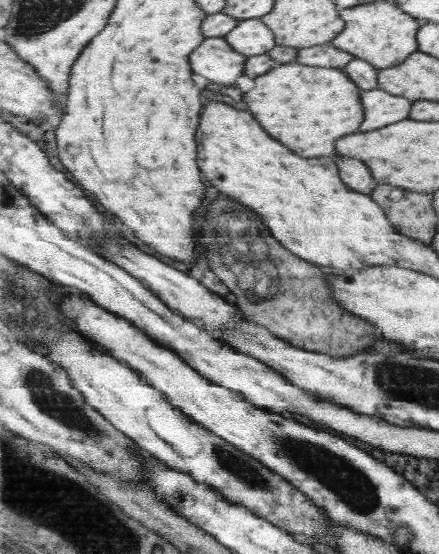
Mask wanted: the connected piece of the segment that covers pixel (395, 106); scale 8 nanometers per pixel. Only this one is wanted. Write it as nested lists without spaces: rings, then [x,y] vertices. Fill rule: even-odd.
[[[379,87],[375,91],[365,91],[367,121],[361,127],[363,131],[377,131],[393,123],[412,117],[415,100],[389,93]]]

